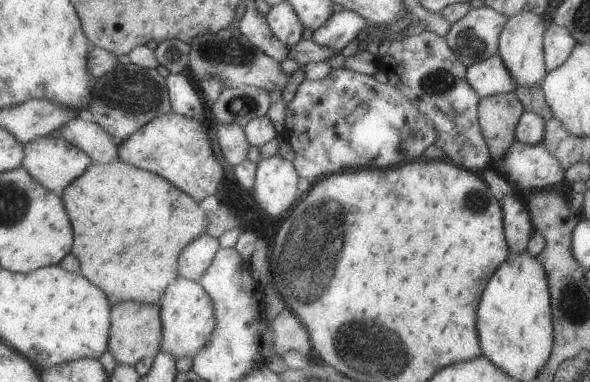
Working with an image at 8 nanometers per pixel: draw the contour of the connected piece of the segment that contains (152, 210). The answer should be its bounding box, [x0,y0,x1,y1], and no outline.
[62,158,207,305]

